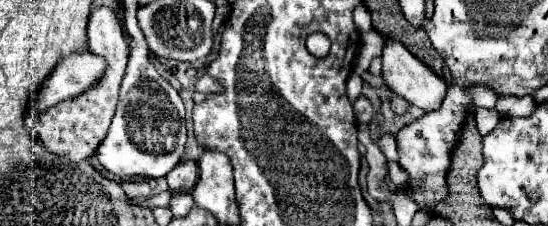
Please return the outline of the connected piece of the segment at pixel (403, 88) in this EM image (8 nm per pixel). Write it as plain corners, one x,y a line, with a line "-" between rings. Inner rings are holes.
385,40
381,60
383,60
383,80
393,92
397,92
407,102
411,102
413,106
417,106
425,112
437,110
441,106
441,102
445,98
445,90
447,90
445,80
441,76
437,76
431,68
427,68
427,64
423,64
417,56
413,56
401,42

